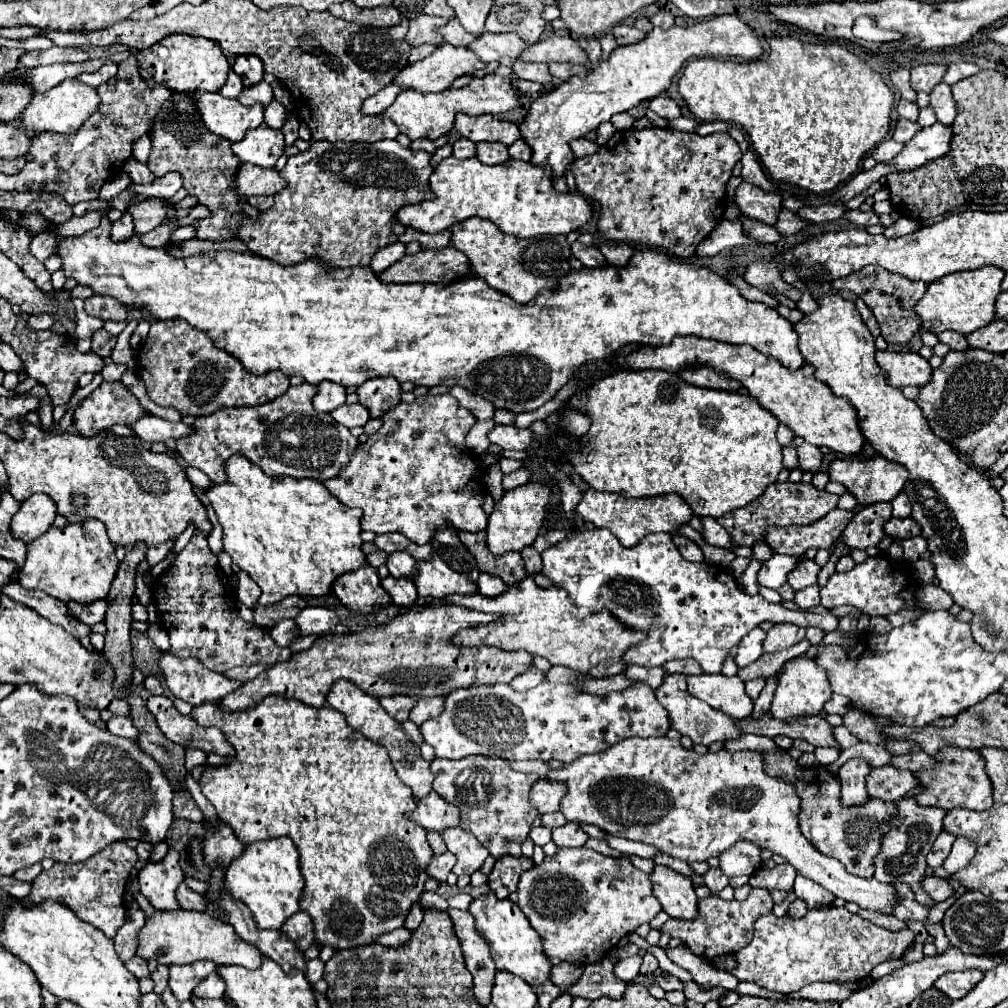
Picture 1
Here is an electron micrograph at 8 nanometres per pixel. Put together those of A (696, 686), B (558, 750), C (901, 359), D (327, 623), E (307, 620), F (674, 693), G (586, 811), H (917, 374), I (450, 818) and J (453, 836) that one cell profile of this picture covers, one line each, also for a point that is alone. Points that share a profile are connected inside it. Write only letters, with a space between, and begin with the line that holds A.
A
B
C H
D E
F
G
I
J

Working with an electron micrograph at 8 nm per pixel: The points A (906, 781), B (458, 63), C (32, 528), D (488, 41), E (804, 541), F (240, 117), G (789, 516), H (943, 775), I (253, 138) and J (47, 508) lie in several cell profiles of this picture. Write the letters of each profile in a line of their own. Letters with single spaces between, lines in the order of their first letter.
A
B
C J
D
E
F
G
H
I

